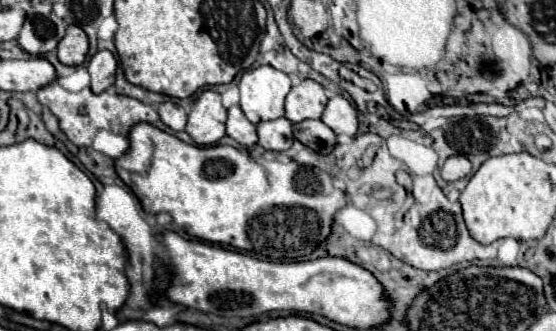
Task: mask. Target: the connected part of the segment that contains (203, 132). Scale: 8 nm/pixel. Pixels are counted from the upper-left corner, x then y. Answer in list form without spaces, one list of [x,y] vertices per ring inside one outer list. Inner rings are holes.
[[[207,89],[195,99],[185,131],[197,145],[213,145],[225,135],[225,121],[227,109],[221,105],[221,95]]]

